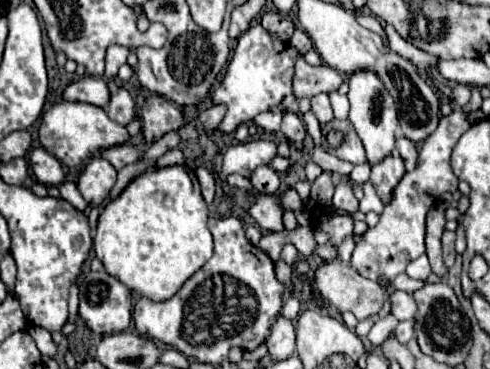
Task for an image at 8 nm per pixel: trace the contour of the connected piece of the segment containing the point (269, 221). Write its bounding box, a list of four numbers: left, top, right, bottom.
[251,196,285,232]

